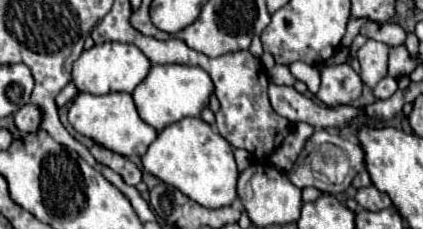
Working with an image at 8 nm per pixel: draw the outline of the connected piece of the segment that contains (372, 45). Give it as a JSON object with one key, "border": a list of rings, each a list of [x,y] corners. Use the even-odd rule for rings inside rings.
{"border":[[[368,40],[362,48],[358,48],[356,56],[362,66],[362,82],[370,88],[374,88],[388,72],[388,52],[390,48],[384,42]]]}

